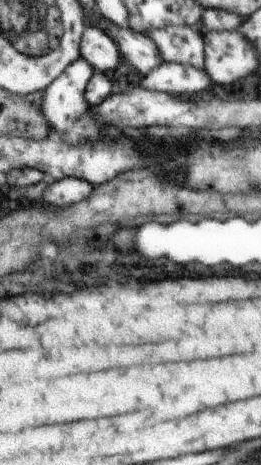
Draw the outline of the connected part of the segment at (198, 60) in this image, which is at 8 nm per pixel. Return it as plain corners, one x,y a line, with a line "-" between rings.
174,26
145,32
159,48
161,60
204,70
204,38
199,27

